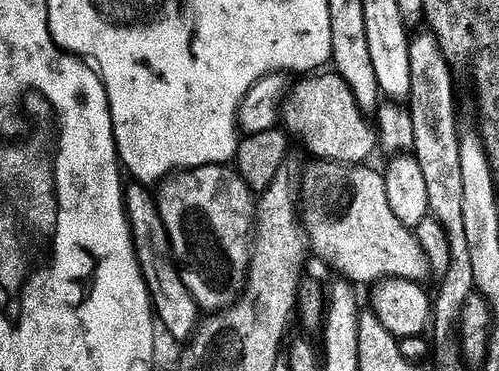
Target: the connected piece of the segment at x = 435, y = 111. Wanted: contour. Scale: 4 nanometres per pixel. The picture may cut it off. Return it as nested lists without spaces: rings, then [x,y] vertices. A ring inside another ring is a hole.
[[[424,30],[411,37],[409,46],[410,97],[408,109],[414,128],[413,155],[416,157],[426,181],[431,217],[444,228],[448,236],[450,264],[441,277],[440,290],[435,293],[432,310],[442,325],[448,326],[456,318],[456,310],[474,296],[475,273],[468,251],[468,238],[464,229],[464,184],[460,176],[459,137],[456,128],[456,102],[452,66],[439,46],[433,31]]]

